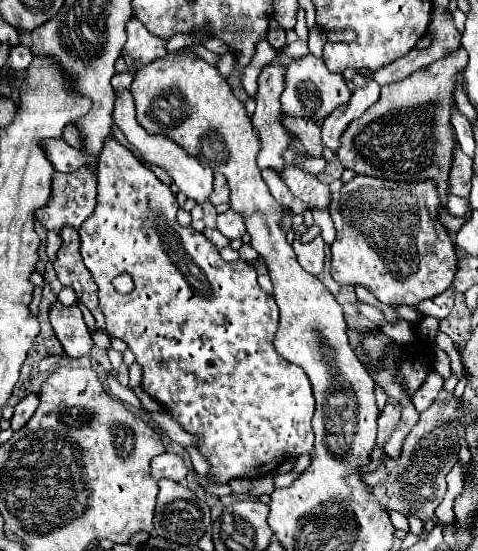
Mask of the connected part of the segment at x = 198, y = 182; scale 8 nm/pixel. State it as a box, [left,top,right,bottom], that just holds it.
[111,72,213,202]

